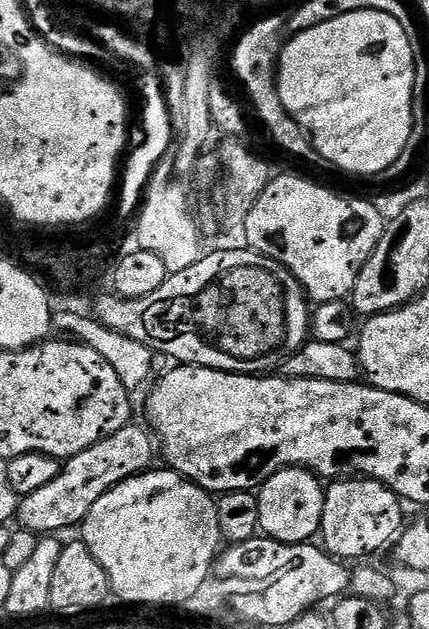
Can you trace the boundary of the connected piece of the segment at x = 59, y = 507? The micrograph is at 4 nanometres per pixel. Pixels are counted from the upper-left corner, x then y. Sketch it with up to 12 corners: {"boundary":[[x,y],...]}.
{"boundary":[[138,423],[70,458],[22,498],[36,535],[82,526],[93,503],[156,464]]}

